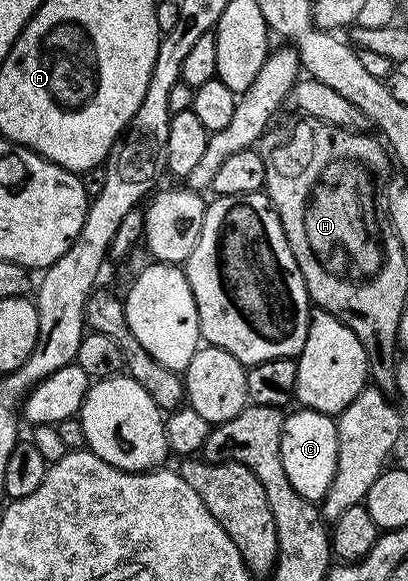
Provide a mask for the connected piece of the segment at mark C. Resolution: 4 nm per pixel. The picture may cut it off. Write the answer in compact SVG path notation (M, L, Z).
M295 408L290 413L283 419L281 432L281 464L285 464L285 476L289 476L289 484L293 484L301 496L310 502L322 503L337 472L336 419L306 408Z

